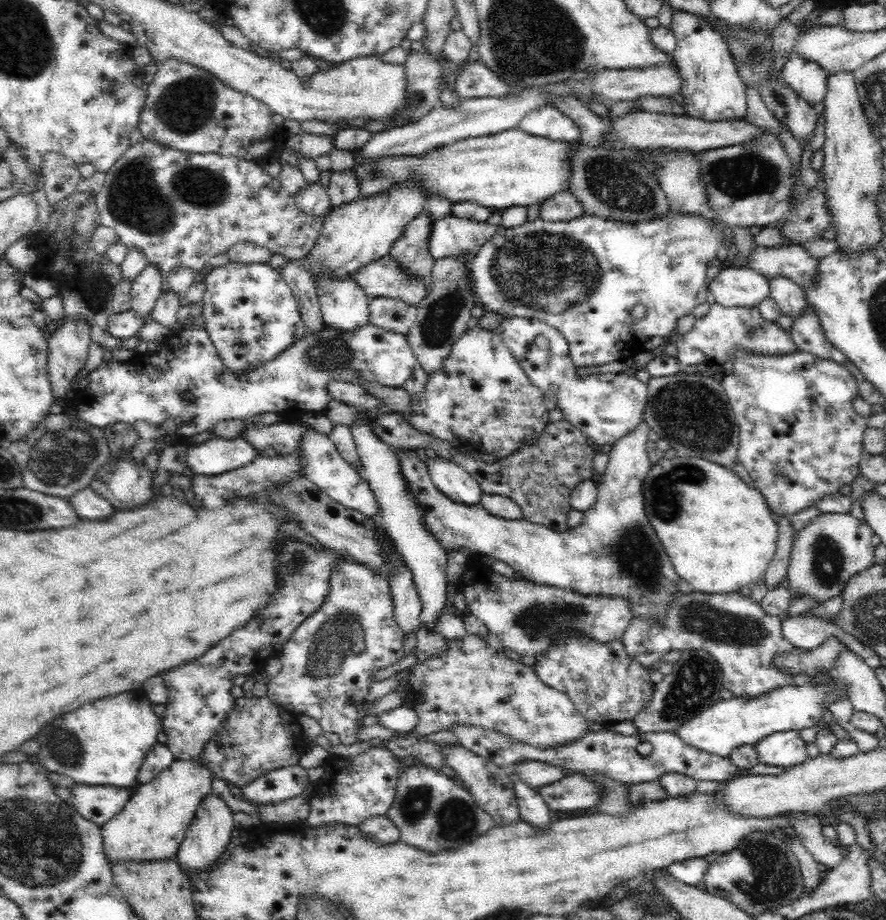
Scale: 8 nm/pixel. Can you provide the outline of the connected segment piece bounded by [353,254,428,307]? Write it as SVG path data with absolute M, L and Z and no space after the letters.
M389 254L359 269L353 279L370 299L402 299L411 307L416 306L428 292L428 278L410 277L406 271L398 267Z

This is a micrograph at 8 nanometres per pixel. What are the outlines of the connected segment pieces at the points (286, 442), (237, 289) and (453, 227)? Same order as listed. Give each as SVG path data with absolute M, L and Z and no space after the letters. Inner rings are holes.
M258 422L254 426L244 428L240 435L253 445L258 457L262 455L266 458L278 458L286 457L297 450L306 428L311 427L297 422L269 425Z
M228 262L204 275L205 331L228 369L246 373L272 361L306 334L299 306L282 275L267 263Z
M450 214L433 220L428 250L433 259L465 256L496 232L497 226Z

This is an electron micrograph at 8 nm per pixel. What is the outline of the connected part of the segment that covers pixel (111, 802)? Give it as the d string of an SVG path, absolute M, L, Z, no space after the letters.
M78 785L71 789L70 804L86 820L105 825L129 801L130 792L115 786Z

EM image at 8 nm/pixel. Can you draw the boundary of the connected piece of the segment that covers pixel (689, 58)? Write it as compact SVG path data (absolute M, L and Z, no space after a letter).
M674 11L671 30L677 38L674 61L678 65L682 86L684 116L700 118L705 122L746 121L746 85L738 77L735 63L721 35L701 16L686 11Z

